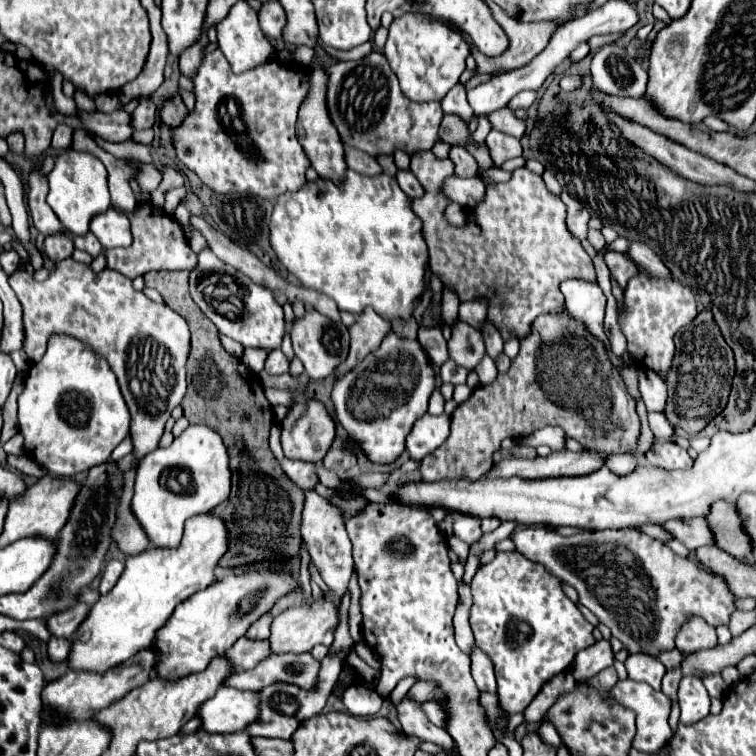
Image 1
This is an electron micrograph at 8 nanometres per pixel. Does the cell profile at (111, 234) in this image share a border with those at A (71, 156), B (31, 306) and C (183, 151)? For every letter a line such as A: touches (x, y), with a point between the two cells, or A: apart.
A: touches (97, 214)
B: apart
C: apart

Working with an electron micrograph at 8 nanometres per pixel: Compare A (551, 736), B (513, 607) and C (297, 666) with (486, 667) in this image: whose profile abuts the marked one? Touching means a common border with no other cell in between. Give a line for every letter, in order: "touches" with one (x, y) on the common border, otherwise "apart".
A: apart
B: touches (492, 662)
C: apart

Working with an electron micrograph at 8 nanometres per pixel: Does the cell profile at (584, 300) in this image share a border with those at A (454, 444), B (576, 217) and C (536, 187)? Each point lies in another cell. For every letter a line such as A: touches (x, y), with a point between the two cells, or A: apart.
A: touches (587, 328)
B: apart
C: touches (571, 279)

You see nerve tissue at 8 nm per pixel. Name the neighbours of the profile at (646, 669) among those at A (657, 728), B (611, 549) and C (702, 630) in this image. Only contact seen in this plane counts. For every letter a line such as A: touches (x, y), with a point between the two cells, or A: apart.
A: touches (644, 682)
B: touches (643, 653)
C: apart

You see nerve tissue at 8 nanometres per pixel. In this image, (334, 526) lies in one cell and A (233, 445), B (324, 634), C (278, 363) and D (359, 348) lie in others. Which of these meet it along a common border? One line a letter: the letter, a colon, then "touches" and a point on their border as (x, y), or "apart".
A: touches (301, 515)
B: touches (321, 578)
C: apart
D: apart

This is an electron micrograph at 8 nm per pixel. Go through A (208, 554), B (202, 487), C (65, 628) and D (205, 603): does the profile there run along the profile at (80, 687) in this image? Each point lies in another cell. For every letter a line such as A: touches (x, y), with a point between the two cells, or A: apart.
A: touches (114, 665)
B: apart
C: apart
D: touches (157, 657)

